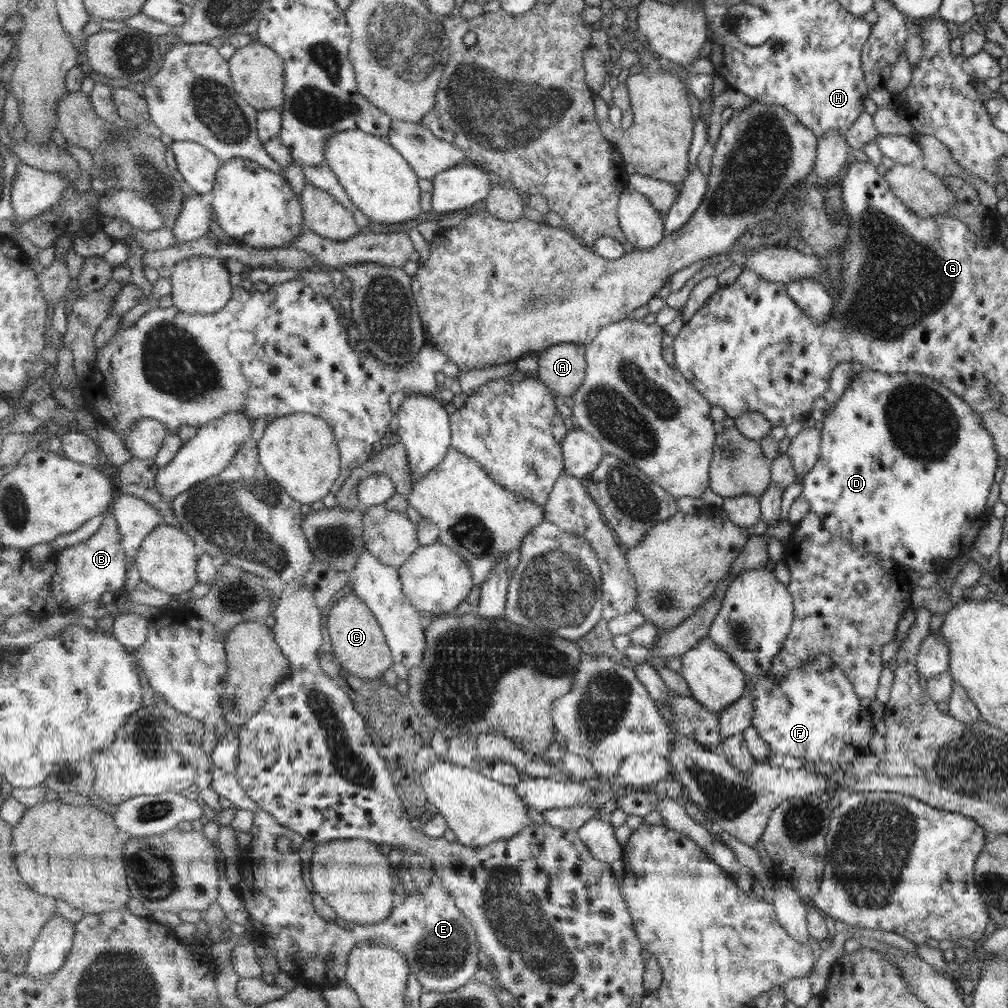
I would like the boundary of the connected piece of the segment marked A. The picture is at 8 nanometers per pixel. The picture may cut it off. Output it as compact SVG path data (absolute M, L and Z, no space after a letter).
M557 343L537 356L540 380L560 398L573 397L582 388L588 368L586 346Z

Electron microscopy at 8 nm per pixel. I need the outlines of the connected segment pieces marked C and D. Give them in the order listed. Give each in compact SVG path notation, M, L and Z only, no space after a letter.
M353 591L340 595L336 605L328 613L328 634L332 641L333 652L339 664L362 679L381 677L394 662L392 650L383 632L382 625L365 601Z
M863 369L852 374L850 384L841 396L832 404L819 423L820 453L815 464L801 477L801 494L808 502L809 511L821 519L821 523L834 535L855 547L865 547L870 553L880 558L891 558L895 566L902 571L933 573L938 575L954 560L964 556L973 546L978 530L988 518L985 505L988 495L992 494L993 472L998 454L995 452L991 435L983 426L980 416L975 413L962 398L955 396L948 388L934 382L927 376L916 374L882 374L873 370Z

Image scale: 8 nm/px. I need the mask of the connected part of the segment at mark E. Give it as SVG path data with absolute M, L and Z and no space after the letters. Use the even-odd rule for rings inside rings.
M216 774L210 786L238 809L254 812L251 849L243 855L244 879L236 891L245 901L256 938L263 946L275 950L281 970L299 984L311 988L341 984L346 977L350 952L360 944L386 945L405 954L425 992L455 992L473 980L480 969L478 933L436 874L426 887L409 890L389 919L381 923L351 923L345 928L339 927L316 911L311 884L307 884L307 876L303 876L299 851L301 844L307 844L307 837L279 824L276 816L249 797L237 775ZM279 836L286 836L291 842L287 854L277 850Z

